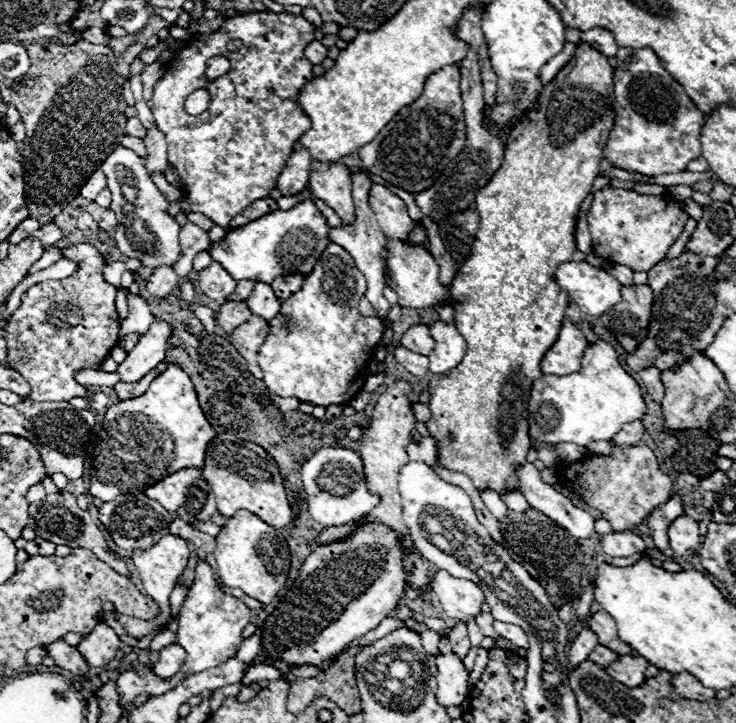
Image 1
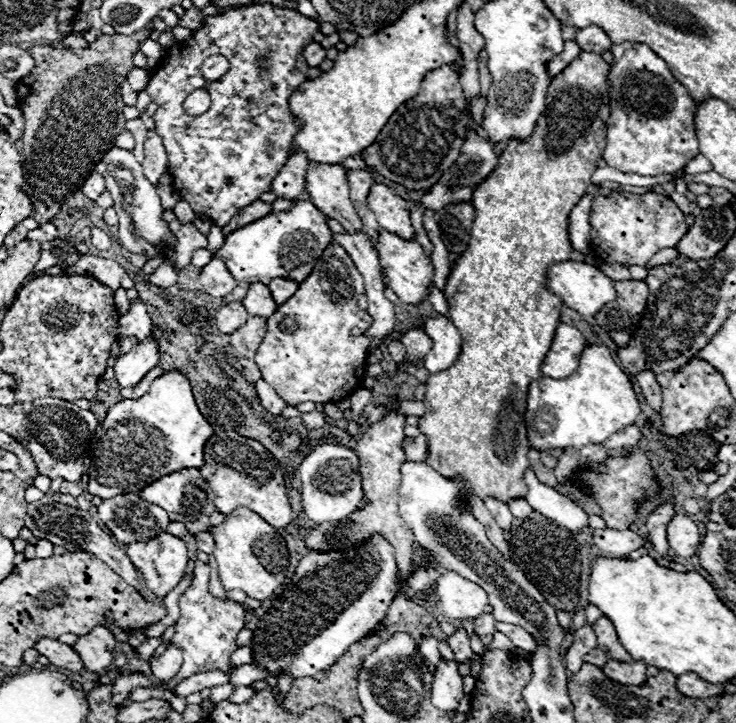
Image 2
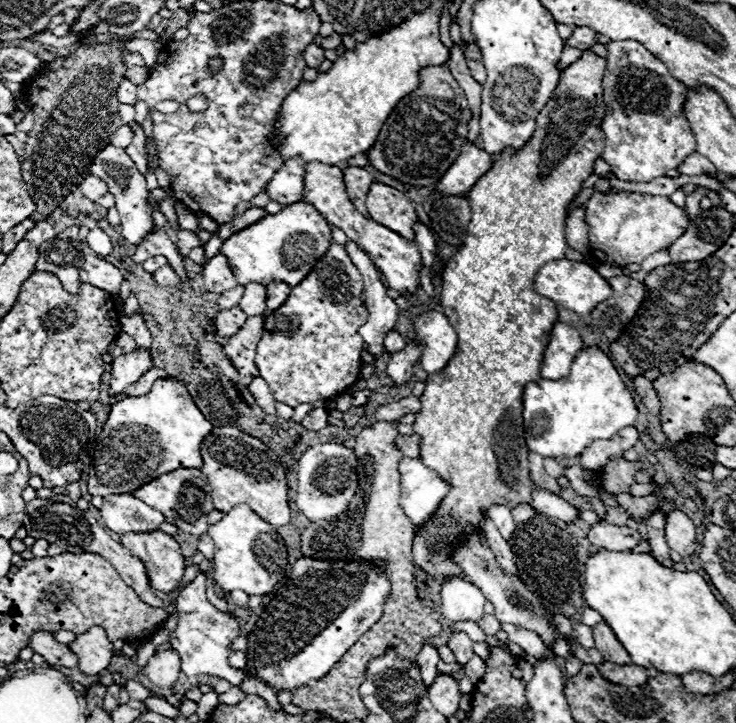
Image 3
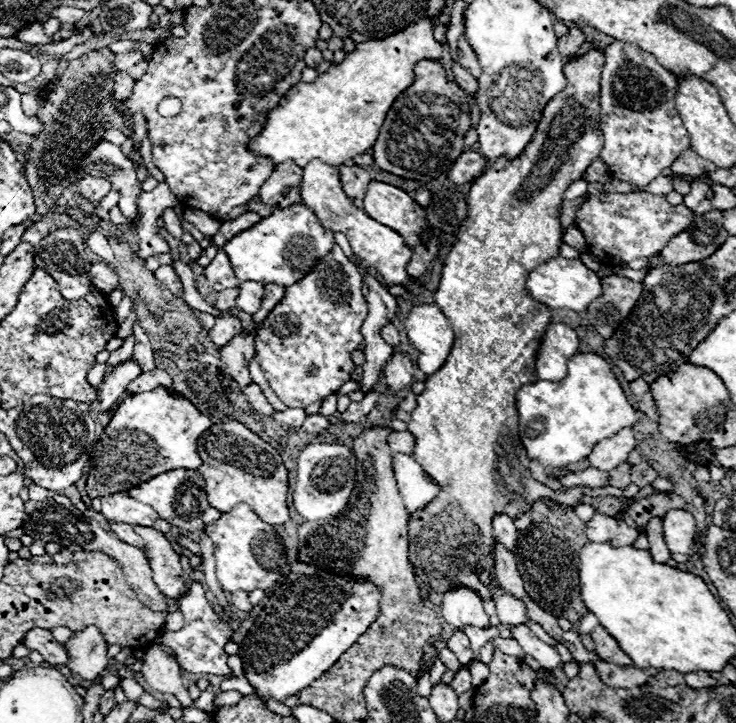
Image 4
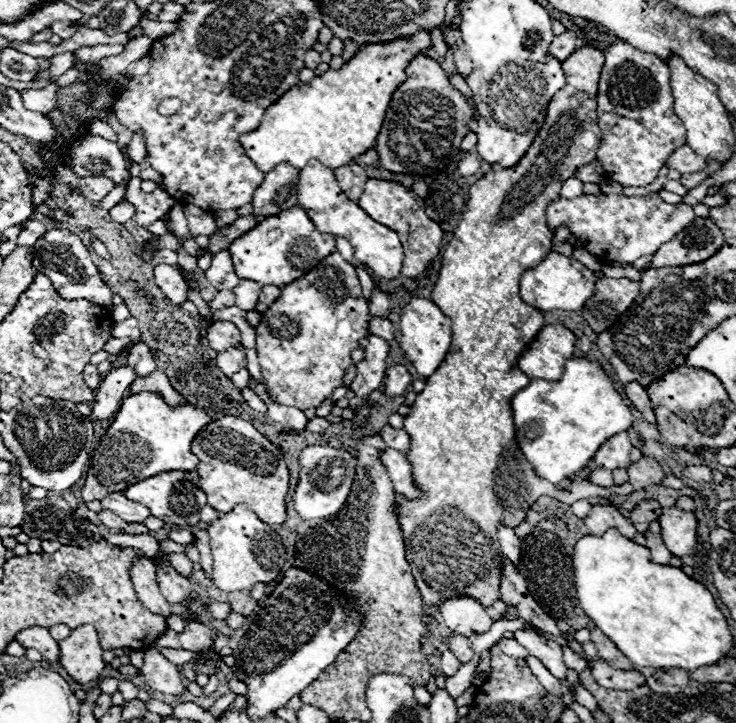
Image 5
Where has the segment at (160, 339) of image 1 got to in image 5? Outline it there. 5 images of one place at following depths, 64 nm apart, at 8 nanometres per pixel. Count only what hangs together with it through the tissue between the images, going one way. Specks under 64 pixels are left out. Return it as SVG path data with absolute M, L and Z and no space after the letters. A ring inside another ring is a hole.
M120 366L120 368L112 368L102 384L96 390L96 398L92 402L92 414L98 420L108 420L112 418L118 408L120 408L120 400L124 398L128 386L136 380L136 370L132 366Z

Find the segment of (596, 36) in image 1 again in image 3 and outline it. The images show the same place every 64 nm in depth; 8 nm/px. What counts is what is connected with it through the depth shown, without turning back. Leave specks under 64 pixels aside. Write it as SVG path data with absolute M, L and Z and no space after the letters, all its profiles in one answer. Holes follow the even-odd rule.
M574 28L574 34L568 40L564 40L564 44L574 46L578 50L590 50L594 44L598 44L596 30L592 30L592 28Z

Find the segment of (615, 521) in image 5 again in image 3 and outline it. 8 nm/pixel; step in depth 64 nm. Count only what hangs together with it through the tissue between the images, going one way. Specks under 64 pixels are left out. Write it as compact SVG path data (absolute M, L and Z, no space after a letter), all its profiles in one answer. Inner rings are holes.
M600 520L598 524L594 524L588 532L588 540L604 550L610 552L624 552L624 550L632 550L636 544L642 542L642 536L632 530L632 528L620 528L620 526L610 526L608 522Z

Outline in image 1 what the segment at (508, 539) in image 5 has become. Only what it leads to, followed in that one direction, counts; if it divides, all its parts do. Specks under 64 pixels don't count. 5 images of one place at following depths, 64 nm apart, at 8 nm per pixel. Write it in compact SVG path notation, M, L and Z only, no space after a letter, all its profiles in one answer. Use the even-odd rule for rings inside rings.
M486 488L486 490L480 492L480 498L482 498L482 502L486 504L486 508L488 508L488 510L498 518L498 520L502 520L502 518L506 516L508 508L506 508L506 504L502 502L502 498L498 496L498 492Z

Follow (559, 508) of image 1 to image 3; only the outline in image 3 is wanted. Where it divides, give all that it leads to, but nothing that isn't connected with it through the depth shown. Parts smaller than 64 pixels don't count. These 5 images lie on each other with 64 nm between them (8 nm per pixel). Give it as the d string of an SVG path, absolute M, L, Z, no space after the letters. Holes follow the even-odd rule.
M538 484L532 486L532 498L530 498L530 506L546 516L552 516L556 520L562 522L574 522L580 518L580 510L576 506L572 506L570 502L566 502L564 498L560 498L558 494L540 488Z

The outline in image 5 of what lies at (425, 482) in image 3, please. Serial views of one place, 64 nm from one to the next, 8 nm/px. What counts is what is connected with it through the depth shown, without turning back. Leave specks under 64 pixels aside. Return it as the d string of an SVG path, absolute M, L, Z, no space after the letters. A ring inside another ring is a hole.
M386 448L382 452L382 464L386 466L398 494L406 496L408 500L416 500L422 496L422 490L412 480L412 464L406 458L406 454L392 450L392 448Z

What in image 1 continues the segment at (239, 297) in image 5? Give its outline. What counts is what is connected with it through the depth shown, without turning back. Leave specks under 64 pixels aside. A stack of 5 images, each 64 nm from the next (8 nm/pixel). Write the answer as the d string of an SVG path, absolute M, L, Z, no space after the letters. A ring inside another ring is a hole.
M258 282L258 286L254 286L254 294L246 302L252 306L252 314L262 316L264 320L272 320L282 308L282 302L266 282Z

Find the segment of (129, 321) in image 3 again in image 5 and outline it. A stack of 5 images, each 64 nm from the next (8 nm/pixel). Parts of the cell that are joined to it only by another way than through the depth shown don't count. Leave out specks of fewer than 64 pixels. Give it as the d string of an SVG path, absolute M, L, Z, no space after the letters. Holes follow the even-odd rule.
M138 340L138 342L132 346L132 350L130 350L130 354L128 354L128 364L134 366L134 370L136 370L138 376L146 376L146 374L154 372L156 364L154 364L152 352L150 352L150 348L146 346L146 342Z

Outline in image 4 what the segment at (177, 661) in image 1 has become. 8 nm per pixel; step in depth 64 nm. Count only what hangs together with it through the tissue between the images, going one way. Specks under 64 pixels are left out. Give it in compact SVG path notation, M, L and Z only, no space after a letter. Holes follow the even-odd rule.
M150 646L148 654L144 656L144 668L142 674L146 682L158 690L158 692L170 692L174 694L182 706L192 706L194 700L190 700L186 688L182 686L182 676L180 676L180 664L176 658L168 656L162 652L158 646Z

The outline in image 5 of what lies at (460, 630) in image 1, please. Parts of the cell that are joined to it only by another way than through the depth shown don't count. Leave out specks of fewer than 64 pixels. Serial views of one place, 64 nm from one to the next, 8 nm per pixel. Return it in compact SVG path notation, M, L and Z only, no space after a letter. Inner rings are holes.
M456 634L456 636L452 636L452 638L448 640L448 648L450 648L450 652L452 652L462 664L470 662L472 656L474 656L474 650L472 650L472 646L470 646L470 640L464 638L464 636L460 636L460 634Z

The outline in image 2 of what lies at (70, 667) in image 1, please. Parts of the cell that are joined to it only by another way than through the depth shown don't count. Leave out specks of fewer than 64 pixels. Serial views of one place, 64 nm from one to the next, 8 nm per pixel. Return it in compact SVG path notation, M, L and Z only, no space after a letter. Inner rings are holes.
M40 640L36 646L34 646L42 656L46 656L54 666L60 666L60 668L66 668L66 670L72 670L72 672L78 672L84 668L82 664L82 658L78 656L78 652L68 646L68 644L62 644L58 640Z

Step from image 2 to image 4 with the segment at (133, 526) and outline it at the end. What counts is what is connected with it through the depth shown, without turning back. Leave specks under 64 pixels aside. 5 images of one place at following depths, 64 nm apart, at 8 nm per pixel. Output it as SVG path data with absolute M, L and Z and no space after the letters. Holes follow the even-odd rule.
M110 494L102 498L102 510L106 520L122 522L130 526L154 526L158 520L158 512L150 506L130 498L128 494Z

